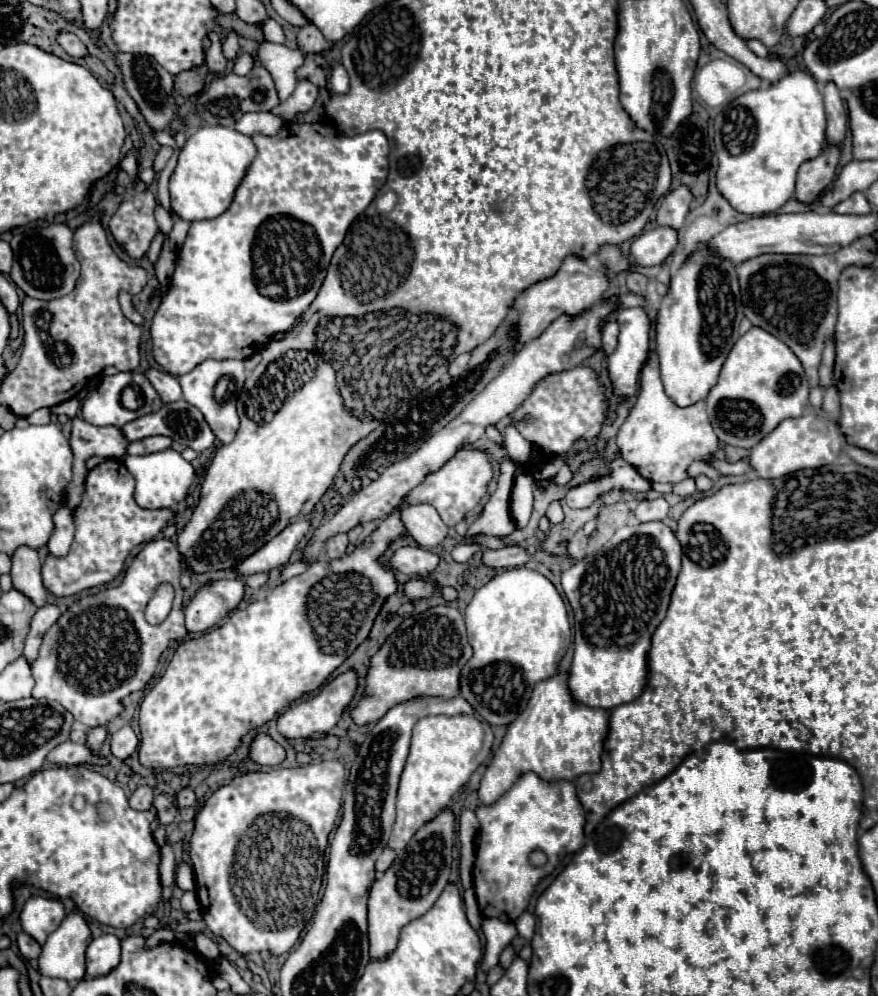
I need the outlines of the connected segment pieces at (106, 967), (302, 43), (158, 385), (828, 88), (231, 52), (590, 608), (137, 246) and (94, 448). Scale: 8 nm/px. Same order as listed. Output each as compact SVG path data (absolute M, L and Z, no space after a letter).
M100 935L92 939L86 951L86 975L100 977L120 963L120 939L116 935Z
M306 25L298 31L298 47L300 51L306 53L326 53L334 47L332 41L326 41L326 37L322 37L322 31L314 25Z
M148 369L146 377L150 379L150 383L154 385L154 389L158 391L158 395L162 397L164 403L174 403L174 401L182 399L182 389L174 375L158 371L158 369Z
M826 83L822 87L822 97L824 97L824 109L826 109L826 145L842 145L846 137L846 127L848 127L848 115L844 109L844 103L840 99L840 93L834 83Z
M230 31L230 35L228 35L228 39L226 39L222 49L224 49L224 57L228 61L234 61L238 57L238 37L236 37L234 31Z
M650 521L618 529L600 551L562 573L562 589L574 611L574 657L568 689L576 703L608 711L642 693L650 637L666 615L680 557L682 545L674 531L660 521Z
M146 189L142 193L136 193L132 199L122 201L108 223L108 229L114 235L116 243L132 259L142 259L148 253L150 241L158 233L154 207L156 197Z
M74 419L70 447L74 453L74 477L66 487L66 505L70 509L76 509L82 501L84 481L88 475L86 459L92 455L122 457L126 453L128 443L118 427L96 427L84 419Z

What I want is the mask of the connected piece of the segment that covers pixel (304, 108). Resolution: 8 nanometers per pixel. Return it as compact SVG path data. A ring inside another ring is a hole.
M298 81L292 97L288 97L282 105L278 105L278 113L286 121L290 121L298 113L308 113L314 107L316 99L318 99L318 87L312 85L310 81Z

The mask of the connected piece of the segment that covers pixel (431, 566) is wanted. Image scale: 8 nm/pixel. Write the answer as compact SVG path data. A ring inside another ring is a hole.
M400 547L390 557L390 567L410 575L410 577L428 577L438 567L440 557L432 551L420 547Z

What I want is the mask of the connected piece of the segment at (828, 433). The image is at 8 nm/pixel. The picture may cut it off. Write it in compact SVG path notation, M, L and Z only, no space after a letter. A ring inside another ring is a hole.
M808 413L796 419L782 421L782 425L778 425L778 429L770 433L770 437L764 437L746 459L750 461L758 477L776 479L786 473L794 473L798 469L806 469L806 467L818 469L818 467L830 465L838 459L838 455L842 453L842 447L844 447L844 437L838 429L838 423L826 417L820 417L816 413Z

